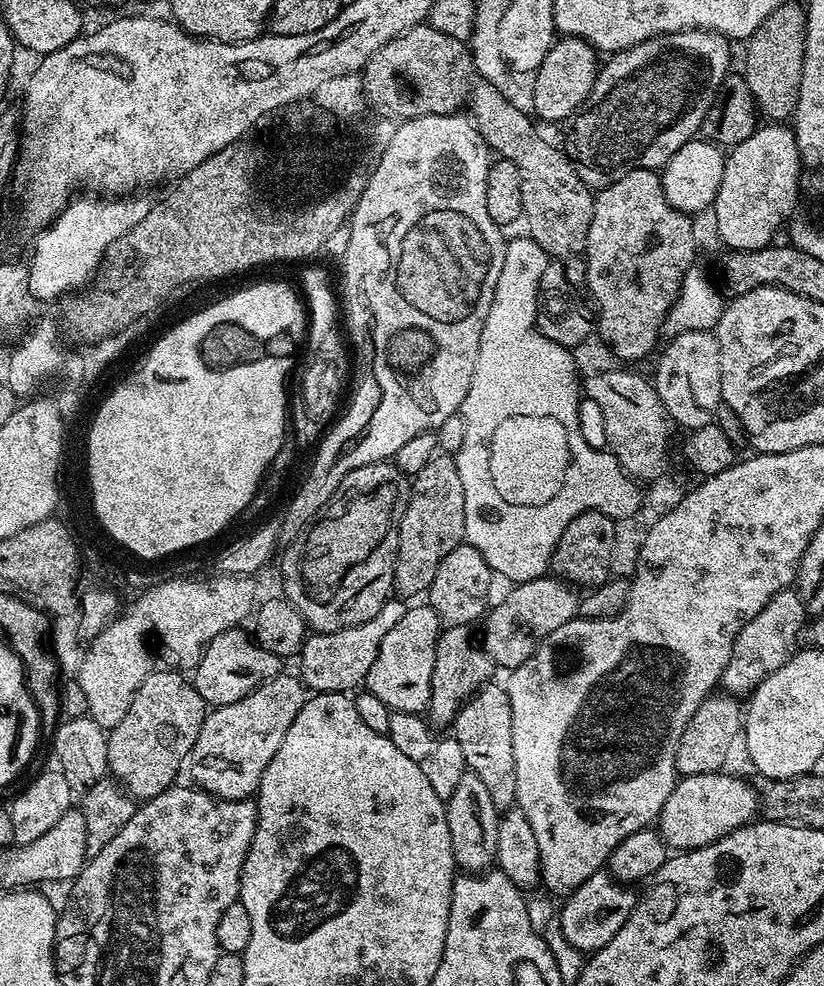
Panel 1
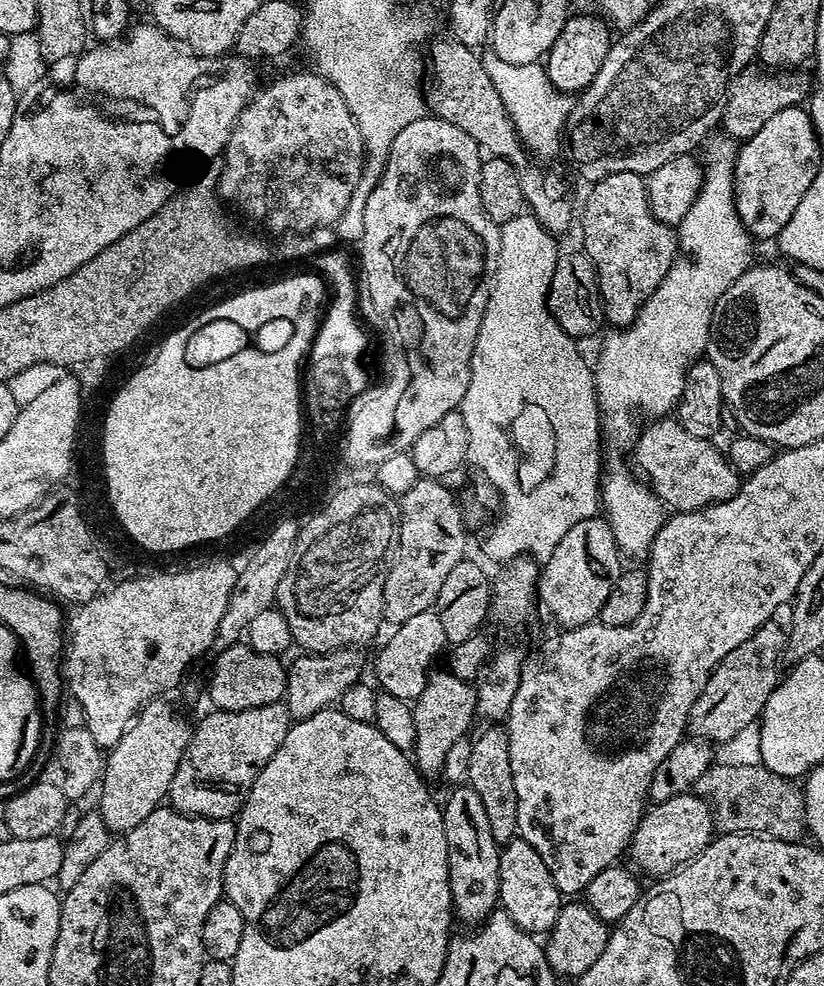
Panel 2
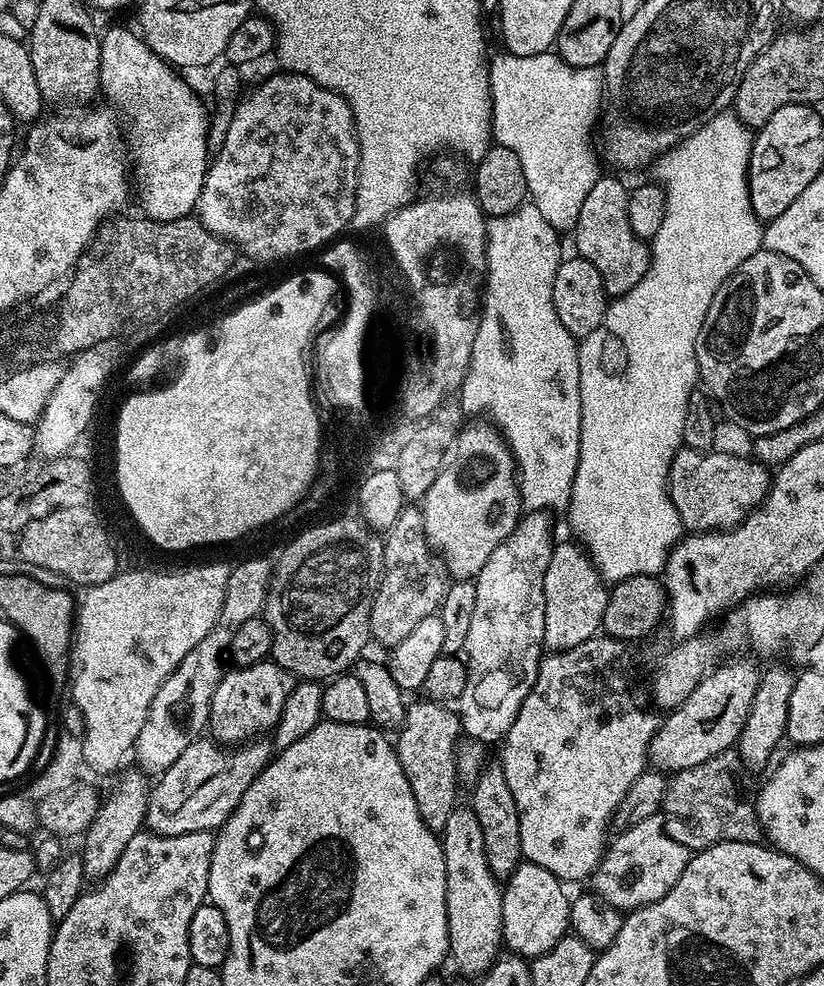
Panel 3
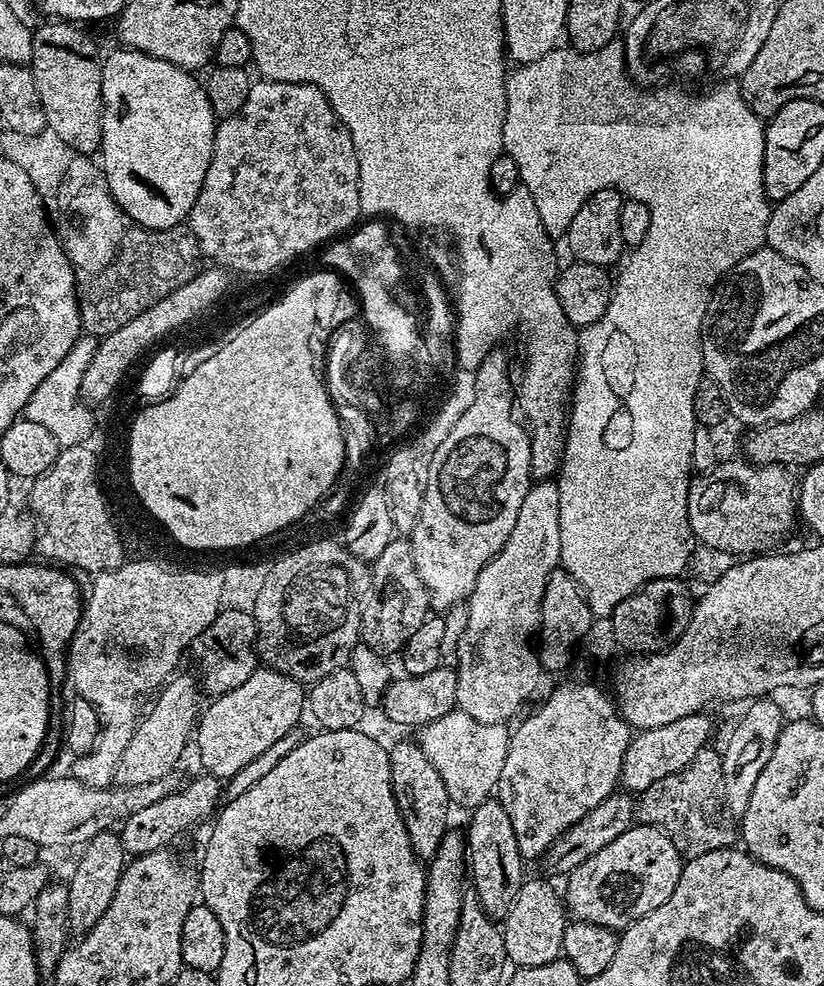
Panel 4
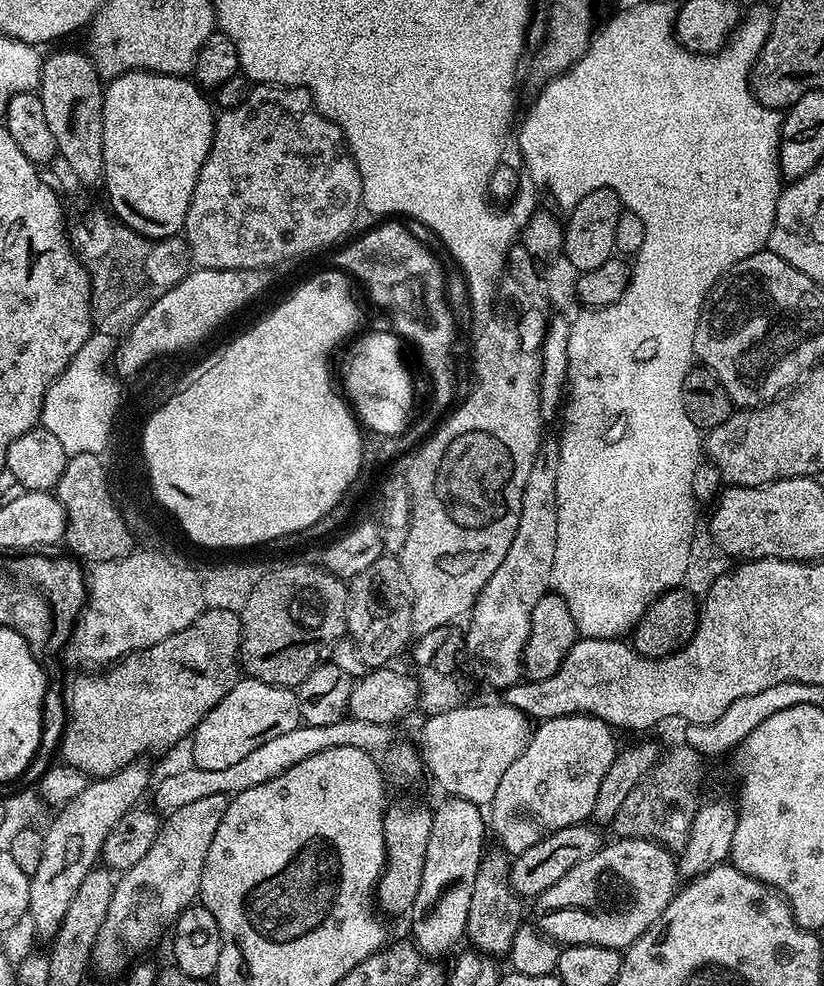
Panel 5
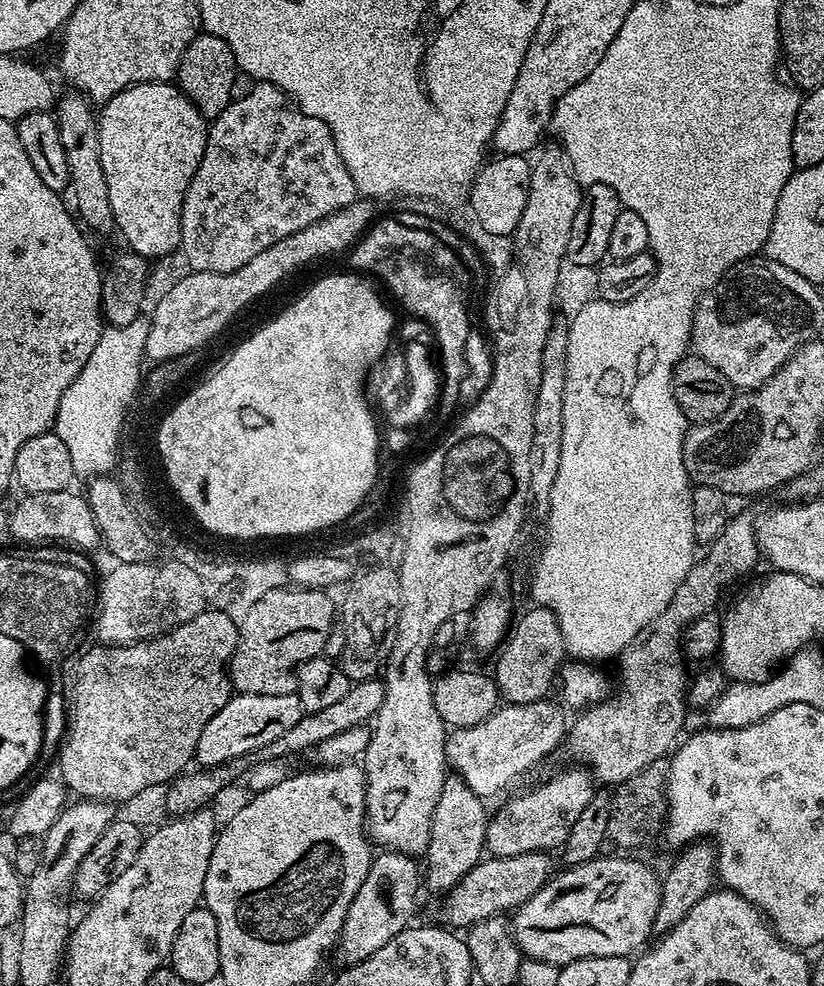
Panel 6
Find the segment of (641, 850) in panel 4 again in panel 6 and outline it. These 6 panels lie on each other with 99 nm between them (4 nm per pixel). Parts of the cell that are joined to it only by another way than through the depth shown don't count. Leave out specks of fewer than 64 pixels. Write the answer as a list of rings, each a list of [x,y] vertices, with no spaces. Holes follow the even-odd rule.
[[[601,854],[585,864],[565,867],[565,872],[557,871],[542,886],[542,890],[534,894],[534,898],[515,909],[510,920],[512,935],[516,937],[516,944],[527,959],[563,966],[582,958],[631,957],[649,943],[648,936],[653,935],[654,918],[660,905],[661,877],[658,872],[656,876],[650,865],[643,864],[640,860],[631,860],[628,857],[631,855],[616,855],[620,856]]]

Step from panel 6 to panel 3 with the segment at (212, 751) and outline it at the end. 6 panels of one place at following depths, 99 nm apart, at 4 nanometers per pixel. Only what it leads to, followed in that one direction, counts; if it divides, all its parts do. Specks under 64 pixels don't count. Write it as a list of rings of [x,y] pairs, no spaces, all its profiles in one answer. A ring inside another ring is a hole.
[[[268,658],[261,660],[259,664],[236,666],[225,671],[214,690],[208,715],[211,735],[221,745],[235,746],[259,737],[267,728],[268,731],[275,729],[286,700],[292,693],[293,683],[292,673]]]

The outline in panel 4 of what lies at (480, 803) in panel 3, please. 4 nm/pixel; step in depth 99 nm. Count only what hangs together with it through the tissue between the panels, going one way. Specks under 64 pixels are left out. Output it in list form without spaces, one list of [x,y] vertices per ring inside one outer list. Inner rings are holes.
[[[489,798],[477,808],[471,809],[472,821],[466,827],[466,866],[470,871],[470,882],[476,886],[474,895],[484,907],[484,913],[493,918],[503,918],[514,906],[518,890],[524,885],[526,861],[518,850],[518,838],[514,838],[514,826],[510,823],[510,814],[501,806],[499,799]]]

